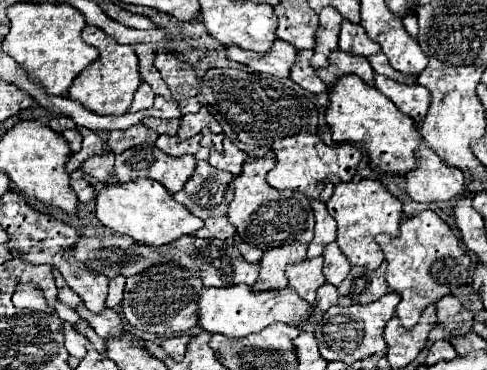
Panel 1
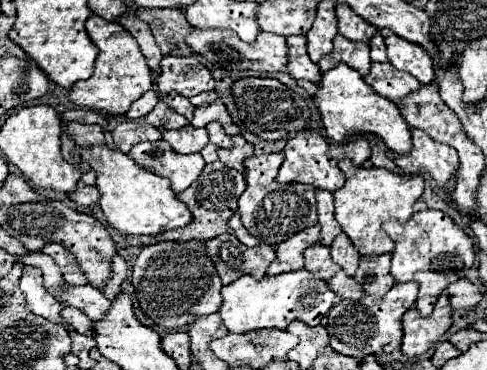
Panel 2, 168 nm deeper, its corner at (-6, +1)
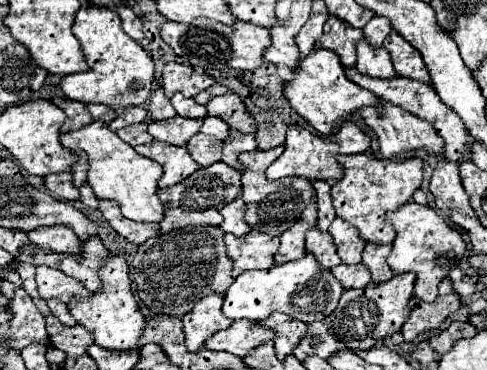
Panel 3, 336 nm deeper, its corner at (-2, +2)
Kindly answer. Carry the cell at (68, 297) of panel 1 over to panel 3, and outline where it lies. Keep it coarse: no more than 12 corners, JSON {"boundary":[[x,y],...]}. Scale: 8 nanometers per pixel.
{"boundary":[[67,225],[27,233],[29,241],[55,253],[79,255],[79,237]]}

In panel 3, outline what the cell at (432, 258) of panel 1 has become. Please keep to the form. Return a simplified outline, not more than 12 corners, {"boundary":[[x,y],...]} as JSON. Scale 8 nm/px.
{"boundary":[[415,201],[389,213],[395,273],[435,301],[465,253],[459,231]]}

